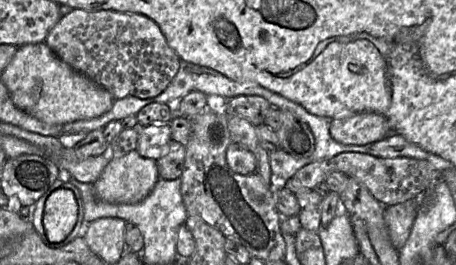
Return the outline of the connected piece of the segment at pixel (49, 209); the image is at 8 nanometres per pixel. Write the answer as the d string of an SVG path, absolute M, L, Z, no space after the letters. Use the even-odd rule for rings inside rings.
M59 189L46 200L43 224L52 242L63 241L74 229L78 204L71 190Z

